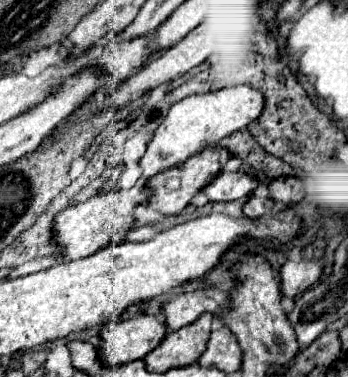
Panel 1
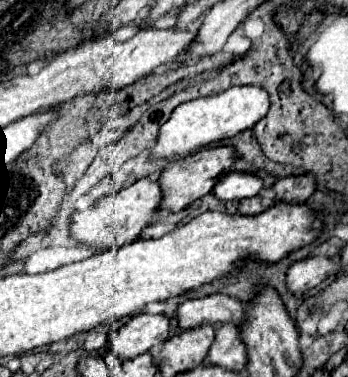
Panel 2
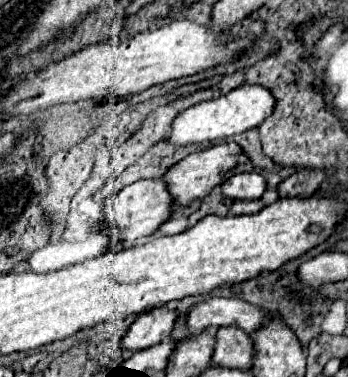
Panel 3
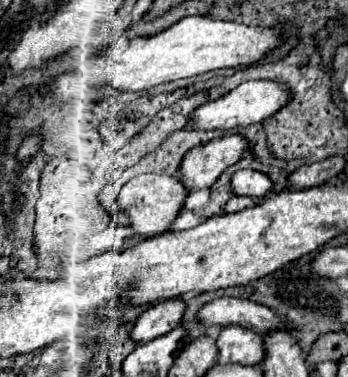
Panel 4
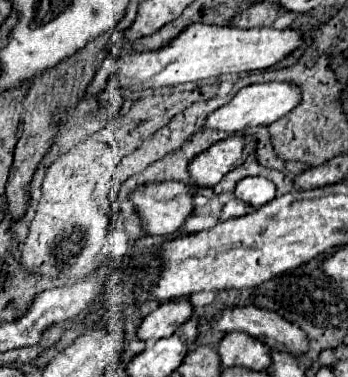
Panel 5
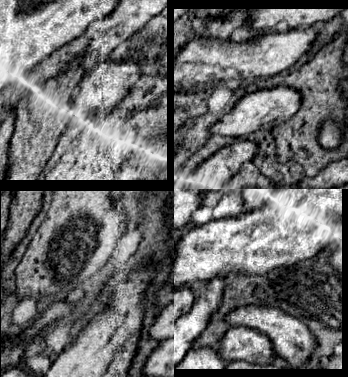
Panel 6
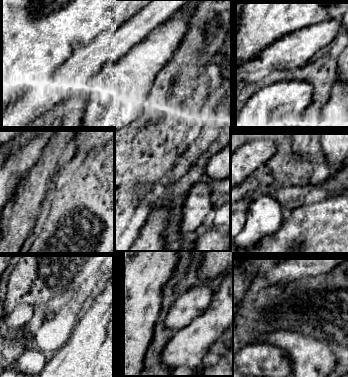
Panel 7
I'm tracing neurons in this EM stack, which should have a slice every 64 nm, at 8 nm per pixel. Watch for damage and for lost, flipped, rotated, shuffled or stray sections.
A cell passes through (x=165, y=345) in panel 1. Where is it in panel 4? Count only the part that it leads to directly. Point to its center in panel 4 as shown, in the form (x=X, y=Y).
(x=200, y=356)

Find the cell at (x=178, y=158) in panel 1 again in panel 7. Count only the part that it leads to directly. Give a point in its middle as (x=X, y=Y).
(x=285, y=100)

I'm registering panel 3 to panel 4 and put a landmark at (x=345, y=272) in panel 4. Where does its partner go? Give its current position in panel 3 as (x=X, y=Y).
(x=344, y=276)

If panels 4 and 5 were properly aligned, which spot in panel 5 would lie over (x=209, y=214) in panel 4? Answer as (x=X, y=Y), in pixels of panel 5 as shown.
(x=208, y=218)

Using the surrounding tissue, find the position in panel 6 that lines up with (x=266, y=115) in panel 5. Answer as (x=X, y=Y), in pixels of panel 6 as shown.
(x=261, y=122)

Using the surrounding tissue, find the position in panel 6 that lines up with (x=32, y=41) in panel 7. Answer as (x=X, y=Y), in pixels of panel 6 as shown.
(x=23, y=31)

